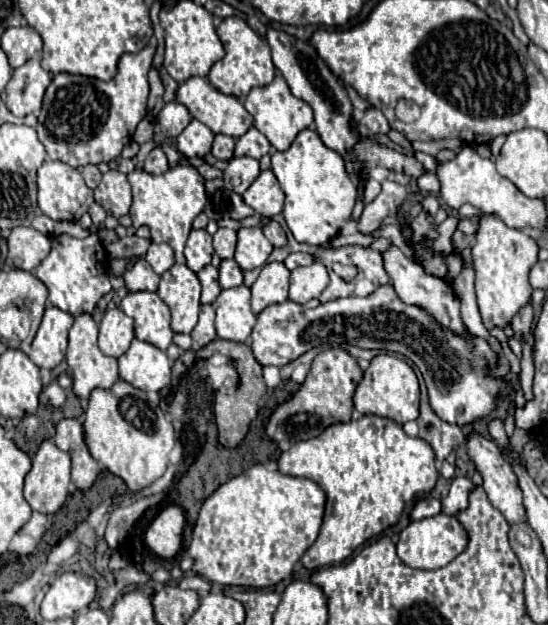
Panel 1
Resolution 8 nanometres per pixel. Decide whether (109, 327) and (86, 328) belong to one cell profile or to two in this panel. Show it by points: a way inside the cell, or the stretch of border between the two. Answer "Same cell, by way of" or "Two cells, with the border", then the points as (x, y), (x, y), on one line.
Two cells, with the border (99, 324), (99, 334), (97, 339), (98, 348), (100, 348), (100, 350), (106, 356), (118, 359)

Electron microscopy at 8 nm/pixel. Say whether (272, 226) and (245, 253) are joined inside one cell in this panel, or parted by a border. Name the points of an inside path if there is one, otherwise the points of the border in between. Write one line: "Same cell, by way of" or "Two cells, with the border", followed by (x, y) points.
Two cells, with the border (262, 229), (264, 236), (266, 236), (266, 238), (270, 241), (270, 244), (272, 244), (273, 247), (275, 247)

